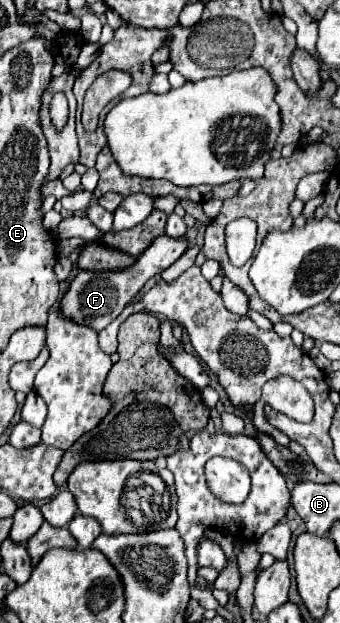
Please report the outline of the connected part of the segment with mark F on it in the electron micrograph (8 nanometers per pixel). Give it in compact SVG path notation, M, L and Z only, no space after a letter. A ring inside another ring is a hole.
M157 236L149 248L145 248L133 266L123 268L119 272L87 272L87 270L79 270L77 276L73 278L73 282L69 284L67 292L63 294L63 298L59 300L59 312L73 320L75 324L85 324L89 328L93 328L95 332L101 332L107 324L111 324L121 312L123 308L137 296L137 292L143 288L143 284L153 278L155 274L163 272L165 268L169 268L183 252L187 250L187 242L183 238L169 238L169 236Z

